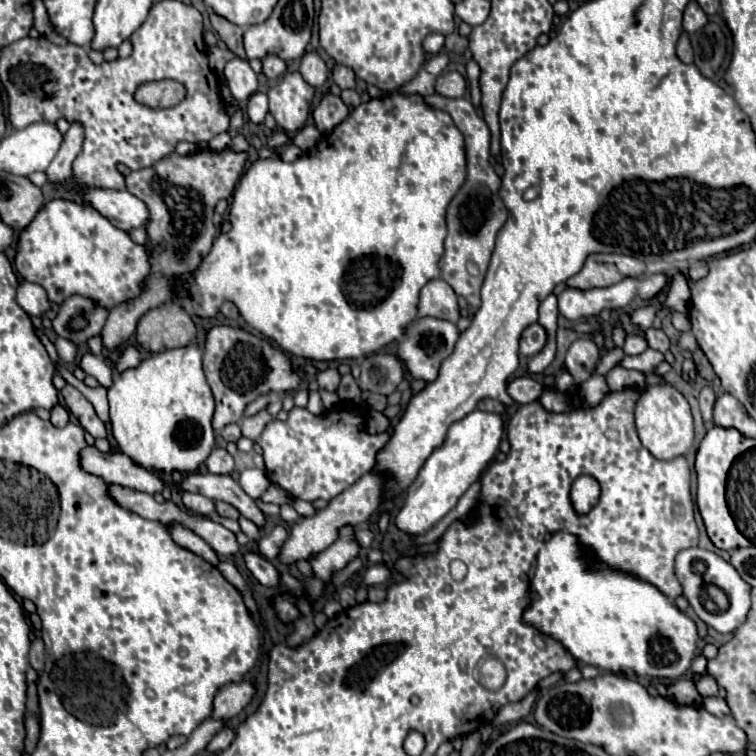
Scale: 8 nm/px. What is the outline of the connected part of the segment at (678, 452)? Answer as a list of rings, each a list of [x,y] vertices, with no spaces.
[[[670,384],[646,388],[636,404],[636,428],[642,444],[658,460],[672,460],[676,456],[686,456],[694,442],[692,412],[686,398]]]

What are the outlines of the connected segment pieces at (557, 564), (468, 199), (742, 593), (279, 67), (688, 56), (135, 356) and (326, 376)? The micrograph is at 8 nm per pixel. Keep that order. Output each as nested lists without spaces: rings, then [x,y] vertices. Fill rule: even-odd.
[[[566,532],[552,534],[546,540],[544,550],[546,558],[536,560],[536,570],[530,584],[532,604],[524,612],[524,622],[560,640],[564,648],[576,660],[580,660],[582,666],[594,664],[614,674],[656,676],[656,678],[680,678],[690,670],[698,642],[696,626],[656,586],[638,580],[626,572],[610,570],[598,562],[592,564],[590,560],[584,558],[576,536]]]
[[[440,94],[426,96],[426,102],[438,110],[446,110],[452,120],[456,122],[458,130],[464,134],[466,140],[466,160],[468,160],[468,174],[466,182],[454,196],[448,206],[446,222],[448,222],[448,236],[444,242],[444,256],[440,258],[440,276],[454,288],[458,296],[464,296],[466,302],[474,308],[480,306],[480,288],[484,282],[484,274],[494,252],[496,234],[504,226],[508,218],[508,210],[498,194],[500,178],[490,166],[490,130],[486,122],[478,116],[472,102],[460,102],[466,98],[444,98]]]
[[[700,546],[686,548],[676,556],[676,576],[684,588],[686,600],[690,602],[698,618],[714,630],[730,634],[746,620],[750,610],[750,586],[720,554],[704,550]]]
[[[266,56],[262,62],[264,62],[264,74],[268,78],[280,78],[288,68],[288,64],[276,56]]]
[[[686,32],[680,34],[680,40],[678,40],[678,46],[676,46],[676,54],[682,62],[690,64],[692,62],[692,46],[690,46],[690,38]]]
[[[126,346],[126,348],[122,350],[120,360],[118,360],[118,372],[126,370],[126,368],[134,368],[134,366],[138,366],[138,364],[140,364],[140,354],[138,354],[138,350],[136,350],[134,346]]]
[[[328,368],[328,370],[320,372],[320,374],[318,374],[318,384],[320,384],[320,388],[324,388],[324,390],[328,390],[328,392],[336,392],[336,388],[338,388],[338,384],[340,384],[340,374],[338,374],[338,370],[336,370],[336,368]]]

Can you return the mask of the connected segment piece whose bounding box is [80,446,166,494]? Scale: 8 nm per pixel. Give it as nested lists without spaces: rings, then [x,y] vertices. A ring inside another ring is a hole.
[[[88,446],[86,450],[80,450],[80,466],[84,472],[94,474],[104,482],[122,484],[148,494],[162,492],[162,488],[166,486],[158,474],[136,466],[122,452],[104,454],[94,446]]]

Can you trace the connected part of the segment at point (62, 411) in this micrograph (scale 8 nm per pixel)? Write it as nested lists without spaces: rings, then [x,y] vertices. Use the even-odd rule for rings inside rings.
[[[58,404],[58,406],[52,410],[52,418],[50,418],[50,422],[52,422],[54,426],[62,428],[68,424],[68,418],[70,418],[70,416],[68,416],[68,410],[66,410],[64,406]]]

